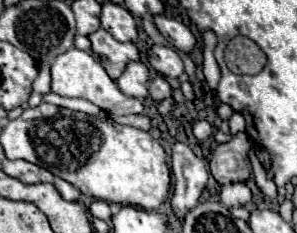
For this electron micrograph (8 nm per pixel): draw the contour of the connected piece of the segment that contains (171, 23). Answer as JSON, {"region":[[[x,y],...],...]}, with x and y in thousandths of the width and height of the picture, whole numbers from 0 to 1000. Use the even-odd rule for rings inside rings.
{"region":[[[519,69],[519,103],[545,137],[545,155],[572,180],[572,197],[586,197],[593,215],[613,215],[633,232],[660,206],[667,172],[626,103],[579,86],[579,77],[559,77],[559,69]]]}

